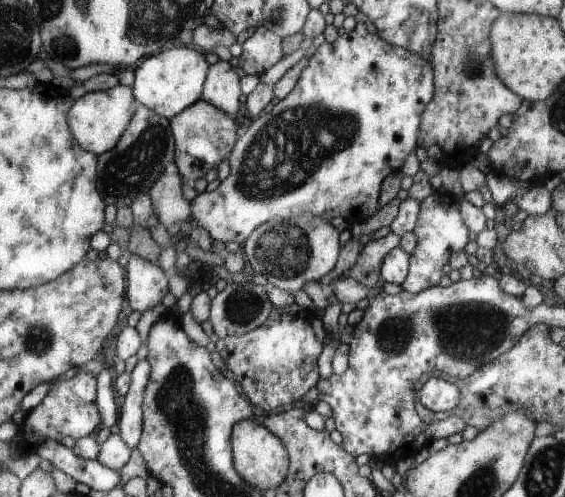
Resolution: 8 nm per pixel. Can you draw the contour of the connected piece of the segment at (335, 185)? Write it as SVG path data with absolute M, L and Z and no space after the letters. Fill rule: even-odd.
M358 23L351 32L345 31L332 44L325 42L316 49L291 92L284 99L280 99L270 112L260 113L254 122L246 128L246 132L238 138L233 151L227 158L230 162L230 176L221 182L216 190L198 193L191 200L191 218L188 223L191 227L200 226L205 229L212 240L220 240L224 244L236 242L242 246L260 224L264 224L268 220L282 220L288 216L300 216L304 212L310 212L312 216L318 216L328 222L331 222L336 216L342 216L349 226L364 222L374 212L378 212L378 196L380 196L384 178L388 174L398 172L404 164L404 158L412 152L412 148L416 148L416 132L420 126L420 116L432 98L434 98L434 70L430 61L414 54L414 52L408 52L406 48L400 48L400 46L390 44L389 41L382 40L380 35L368 32L364 23Z

